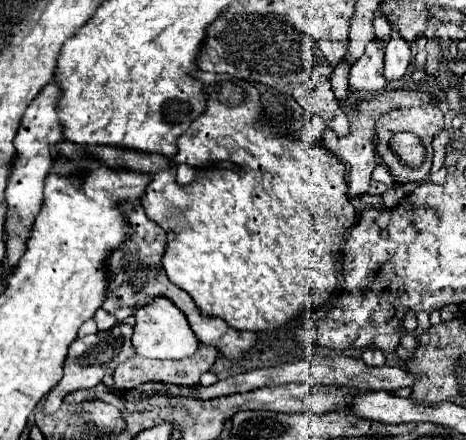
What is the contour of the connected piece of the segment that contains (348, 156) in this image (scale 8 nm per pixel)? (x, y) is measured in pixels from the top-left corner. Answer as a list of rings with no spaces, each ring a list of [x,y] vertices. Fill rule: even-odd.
[[[384,90],[384,92],[378,92],[378,94],[374,94],[370,100],[362,100],[362,102],[356,102],[356,104],[352,104],[350,108],[348,108],[348,120],[350,120],[350,136],[338,136],[338,134],[334,134],[332,130],[326,130],[326,134],[324,134],[324,146],[330,150],[330,152],[334,152],[346,166],[348,166],[348,196],[350,198],[354,198],[354,196],[360,196],[360,194],[364,194],[368,188],[370,188],[370,174],[372,174],[372,170],[374,170],[374,156],[376,156],[376,132],[374,132],[374,122],[382,116],[382,114],[386,114],[386,112],[390,112],[390,110],[394,110],[394,108],[402,108],[402,106],[422,106],[422,104],[434,104],[438,98],[436,96],[432,96],[432,94],[428,94],[426,90]]]

